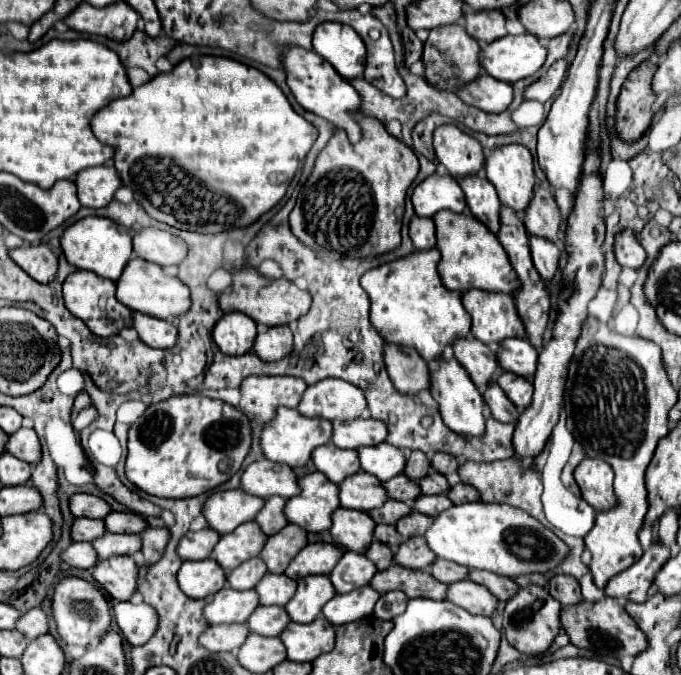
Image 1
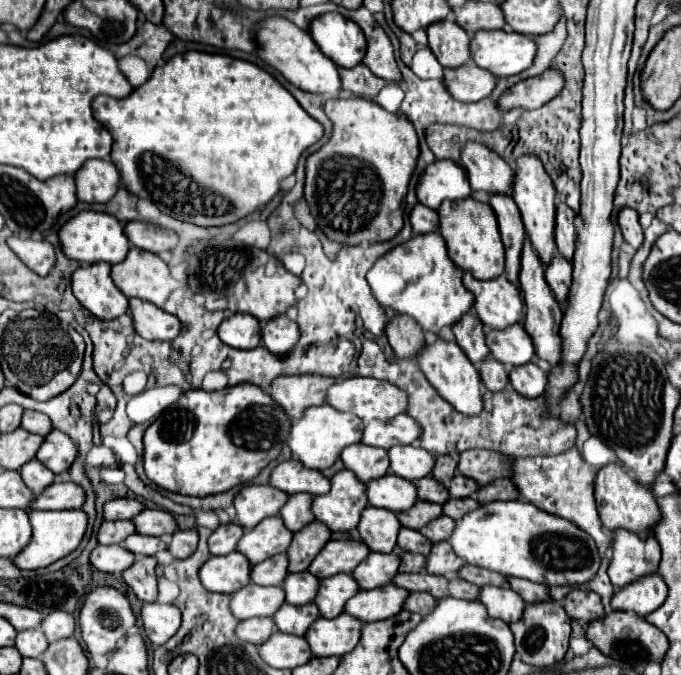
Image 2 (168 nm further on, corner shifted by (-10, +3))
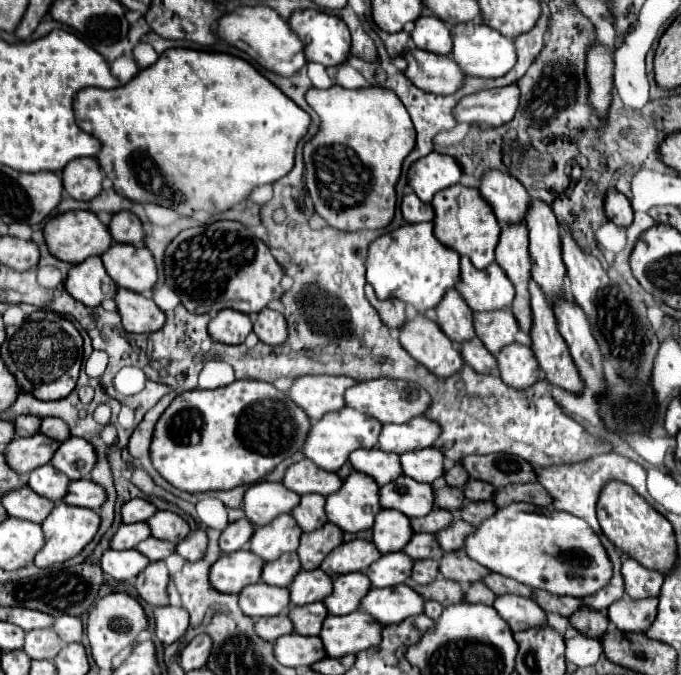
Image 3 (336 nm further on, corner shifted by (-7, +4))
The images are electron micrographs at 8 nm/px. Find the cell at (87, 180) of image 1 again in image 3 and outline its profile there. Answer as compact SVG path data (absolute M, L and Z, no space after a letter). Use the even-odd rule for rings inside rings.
M77 158L69 162L63 172L65 192L75 200L91 200L101 192L103 170L95 158Z

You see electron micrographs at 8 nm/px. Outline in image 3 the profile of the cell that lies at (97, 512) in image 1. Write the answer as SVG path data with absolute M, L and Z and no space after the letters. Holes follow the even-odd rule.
M129 500L127 504L123 504L121 508L121 518L125 524L131 524L131 522L147 522L153 514L157 512L157 508L149 502L149 500Z

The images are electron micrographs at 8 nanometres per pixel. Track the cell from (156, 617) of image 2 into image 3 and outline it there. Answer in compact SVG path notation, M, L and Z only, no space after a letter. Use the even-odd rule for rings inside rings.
M163 606L155 610L155 634L163 644L177 642L189 628L189 614L183 608Z

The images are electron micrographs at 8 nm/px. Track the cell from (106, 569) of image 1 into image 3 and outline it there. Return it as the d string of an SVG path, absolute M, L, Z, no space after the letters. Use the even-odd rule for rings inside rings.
M151 562L133 582L139 596L149 602L151 606L167 606L167 584L169 584L169 570L165 562Z

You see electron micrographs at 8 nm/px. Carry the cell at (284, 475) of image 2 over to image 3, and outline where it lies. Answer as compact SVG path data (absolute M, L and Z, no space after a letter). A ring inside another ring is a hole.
M305 458L305 460L289 466L289 470L285 472L283 484L289 490L297 492L299 496L305 496L305 494L329 496L333 492L339 492L343 480L335 472L317 468L317 464L313 464L309 458Z

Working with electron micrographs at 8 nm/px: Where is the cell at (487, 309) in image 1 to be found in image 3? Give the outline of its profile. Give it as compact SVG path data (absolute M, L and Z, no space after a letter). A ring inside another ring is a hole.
M461 256L461 276L457 282L457 292L475 312L505 308L513 302L515 296L511 280L497 262L489 264L489 268L477 270L465 256Z

